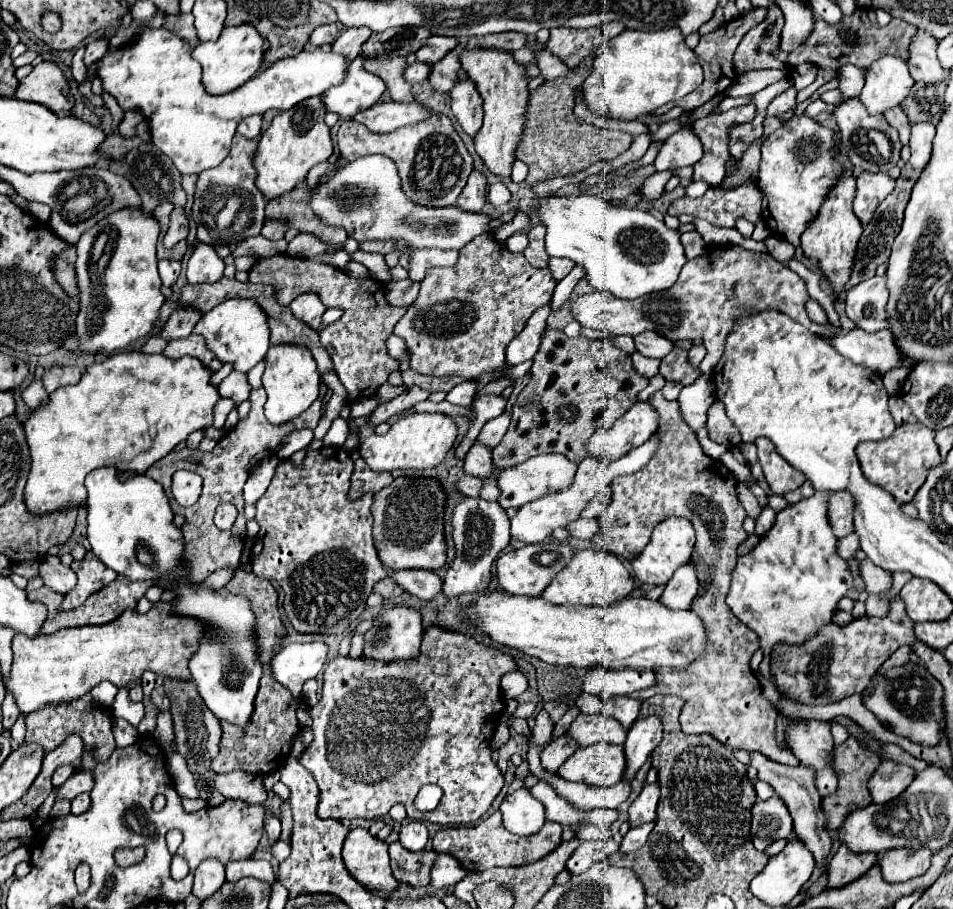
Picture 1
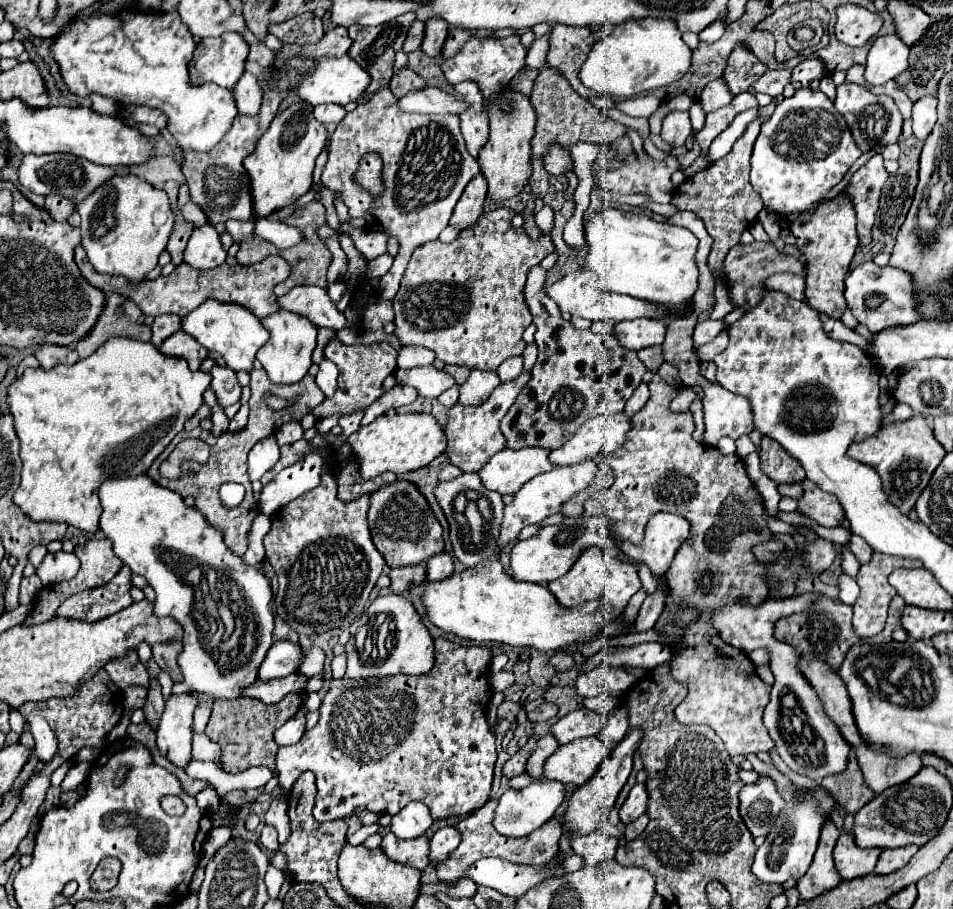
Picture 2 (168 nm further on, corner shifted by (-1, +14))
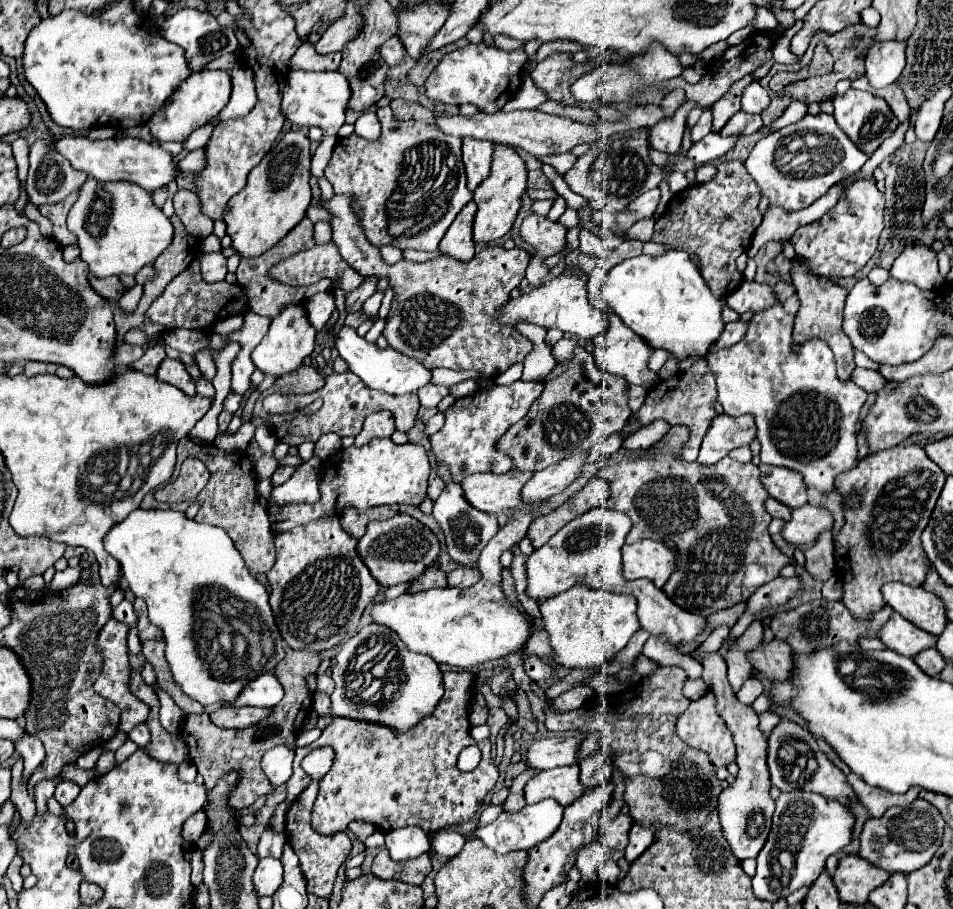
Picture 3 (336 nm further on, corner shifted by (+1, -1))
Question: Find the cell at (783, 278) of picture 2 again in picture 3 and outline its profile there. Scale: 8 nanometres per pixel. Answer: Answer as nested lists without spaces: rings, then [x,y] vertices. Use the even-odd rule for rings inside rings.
[[[741,282],[737,290],[733,290],[725,302],[739,314],[743,312],[763,312],[765,308],[771,308],[773,304],[781,304],[781,300],[775,296],[775,290],[767,284],[759,282]]]

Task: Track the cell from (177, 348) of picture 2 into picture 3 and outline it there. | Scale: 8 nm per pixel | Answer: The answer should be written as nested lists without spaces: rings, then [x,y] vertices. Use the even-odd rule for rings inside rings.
[[[165,358],[161,364],[159,364],[159,370],[155,374],[159,380],[163,382],[169,382],[177,388],[181,388],[185,394],[193,396],[195,394],[195,382],[191,380],[185,364],[181,360],[175,360],[175,358]]]

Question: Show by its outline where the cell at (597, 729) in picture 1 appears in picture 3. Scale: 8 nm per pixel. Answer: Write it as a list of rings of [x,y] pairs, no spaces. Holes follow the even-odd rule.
[[[567,736],[541,738],[533,742],[533,746],[529,748],[527,764],[539,770],[571,766],[571,764],[577,764],[579,750],[581,750],[581,744],[577,738],[567,738]]]

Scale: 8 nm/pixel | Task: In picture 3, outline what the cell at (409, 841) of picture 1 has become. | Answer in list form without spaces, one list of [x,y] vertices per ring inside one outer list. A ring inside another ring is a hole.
[[[405,826],[399,830],[391,830],[385,836],[385,846],[393,860],[409,860],[417,858],[429,850],[429,836],[417,826]]]

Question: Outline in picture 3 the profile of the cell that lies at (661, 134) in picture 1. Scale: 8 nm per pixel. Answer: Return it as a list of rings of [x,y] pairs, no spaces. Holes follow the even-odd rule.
[[[567,152],[567,154],[557,154],[557,156],[544,156],[539,158],[539,160],[543,164],[553,164],[558,173],[564,175],[573,166],[577,156]]]

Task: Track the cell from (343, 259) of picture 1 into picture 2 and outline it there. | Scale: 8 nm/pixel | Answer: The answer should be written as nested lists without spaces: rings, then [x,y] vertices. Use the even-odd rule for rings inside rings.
[[[259,219],[255,221],[255,229],[253,229],[255,235],[271,241],[273,245],[277,245],[279,249],[287,249],[287,247],[293,247],[297,243],[303,241],[303,235],[299,229],[295,227],[289,227],[285,223],[279,223],[275,219]]]

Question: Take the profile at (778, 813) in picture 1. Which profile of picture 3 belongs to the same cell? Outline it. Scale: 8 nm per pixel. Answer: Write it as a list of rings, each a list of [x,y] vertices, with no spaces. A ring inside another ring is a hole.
[[[709,654],[701,660],[701,664],[703,664],[703,680],[717,696],[717,712],[721,714],[721,718],[727,722],[729,730],[733,732],[733,740],[737,746],[739,774],[735,778],[735,782],[727,790],[723,790],[717,798],[723,834],[725,834],[727,842],[731,844],[733,854],[739,860],[755,858],[765,844],[767,834],[771,832],[771,816],[775,812],[775,802],[769,796],[771,780],[769,780],[769,768],[767,768],[767,738],[757,728],[759,718],[757,718],[753,706],[741,704],[737,700],[735,692],[731,690],[731,684],[727,680],[725,660],[719,654]]]

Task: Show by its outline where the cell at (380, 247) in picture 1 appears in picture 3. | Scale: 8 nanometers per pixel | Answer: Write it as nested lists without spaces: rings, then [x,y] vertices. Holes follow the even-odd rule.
[[[317,206],[317,208],[309,208],[307,210],[307,216],[317,224],[317,222],[321,222],[321,220],[327,220],[327,222],[331,222],[333,220],[333,214],[329,212],[329,210],[325,210],[325,208],[321,208],[321,206]]]

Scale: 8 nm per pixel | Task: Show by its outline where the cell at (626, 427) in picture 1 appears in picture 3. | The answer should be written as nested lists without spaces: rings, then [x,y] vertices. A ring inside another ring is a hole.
[[[577,452],[549,468],[543,468],[541,472],[535,472],[533,478],[523,488],[523,500],[547,500],[549,496],[561,494],[577,476],[581,476],[583,464],[587,460],[589,452]]]

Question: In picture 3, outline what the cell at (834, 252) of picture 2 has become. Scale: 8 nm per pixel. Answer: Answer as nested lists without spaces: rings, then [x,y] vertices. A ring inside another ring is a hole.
[[[795,256],[793,258],[793,268],[791,268],[791,280],[793,280],[793,286],[797,288],[797,294],[801,298],[801,308],[797,312],[797,318],[795,318],[795,342],[803,342],[807,338],[821,338],[829,344],[829,348],[833,350],[835,354],[835,360],[837,360],[837,376],[841,380],[849,380],[851,378],[851,372],[855,368],[855,362],[853,362],[853,346],[849,344],[849,336],[845,336],[843,328],[841,328],[841,316],[843,316],[843,304],[845,304],[845,298],[849,294],[847,288],[835,284],[831,278],[827,276],[817,276],[813,272],[809,272],[809,266],[805,264],[805,260],[801,260],[801,256]]]

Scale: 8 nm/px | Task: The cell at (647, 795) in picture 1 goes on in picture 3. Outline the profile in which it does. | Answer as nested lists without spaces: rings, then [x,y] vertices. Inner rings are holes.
[[[619,814],[605,830],[605,846],[615,848],[615,850],[625,850],[625,846],[629,842],[631,826],[633,826],[633,818],[629,814]]]

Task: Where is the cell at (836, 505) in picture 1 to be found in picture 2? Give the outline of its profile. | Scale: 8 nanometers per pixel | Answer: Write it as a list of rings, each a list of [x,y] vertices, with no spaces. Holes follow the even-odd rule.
[[[817,485],[805,489],[799,501],[799,509],[803,515],[815,519],[823,527],[837,527],[845,517],[839,501],[835,501],[831,493],[823,493]]]

